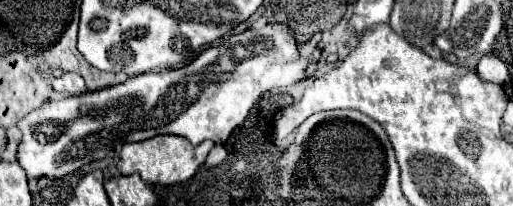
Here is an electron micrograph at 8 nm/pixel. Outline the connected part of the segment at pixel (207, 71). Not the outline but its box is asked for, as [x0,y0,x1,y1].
[17,23,307,179]

